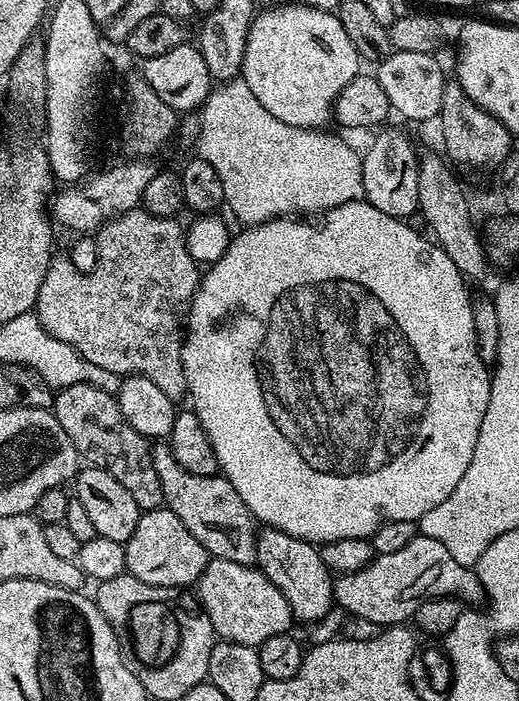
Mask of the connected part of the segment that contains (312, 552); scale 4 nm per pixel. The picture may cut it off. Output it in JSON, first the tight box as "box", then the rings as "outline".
{"box":[262,534,334,620],"outline":[[[283,534],[275,537],[276,545],[268,544],[264,552],[268,557],[264,560],[262,571],[265,580],[279,586],[284,595],[288,597],[288,604],[292,608],[293,617],[300,620],[320,620],[328,612],[328,607],[334,604],[334,576],[328,571],[328,567],[322,562],[319,551],[311,543],[301,542],[291,536]]]}

